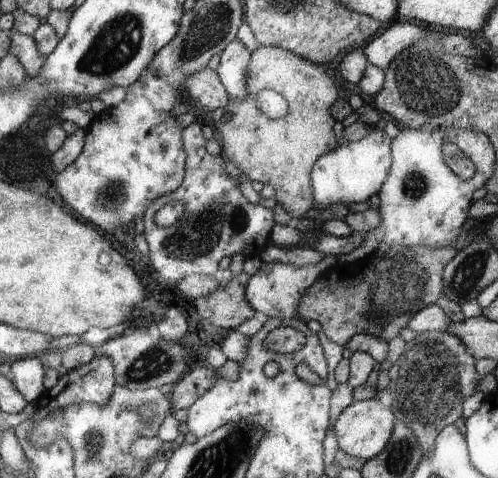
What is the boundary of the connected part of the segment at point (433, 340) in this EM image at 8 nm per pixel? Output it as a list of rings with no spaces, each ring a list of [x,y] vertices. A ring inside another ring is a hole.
[[[425,331],[418,333],[414,339],[406,343],[405,350],[400,358],[394,363],[393,368],[388,370],[390,383],[388,393],[393,394],[394,405],[391,410],[399,414],[399,420],[404,422],[417,435],[418,443],[421,444],[425,456],[430,456],[438,434],[458,418],[463,418],[462,405],[466,398],[470,398],[474,392],[480,391],[476,386],[482,380],[482,376],[476,372],[476,358],[464,346],[464,342],[450,332]]]

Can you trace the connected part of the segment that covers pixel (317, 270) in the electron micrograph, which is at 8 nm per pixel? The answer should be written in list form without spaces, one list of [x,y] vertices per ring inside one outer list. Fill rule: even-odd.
[[[326,255],[318,264],[307,266],[295,266],[294,264],[262,264],[258,271],[248,280],[245,288],[246,299],[254,310],[262,312],[270,319],[300,319],[298,316],[298,302],[306,294],[306,290],[331,267],[338,264],[336,255]]]

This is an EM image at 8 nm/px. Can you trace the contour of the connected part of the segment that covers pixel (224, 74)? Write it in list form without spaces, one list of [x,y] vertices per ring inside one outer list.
[[[240,40],[230,42],[220,54],[220,64],[216,69],[217,74],[221,78],[226,91],[229,92],[229,100],[244,100],[246,98],[246,78],[248,78],[248,64],[250,63],[251,52]]]

